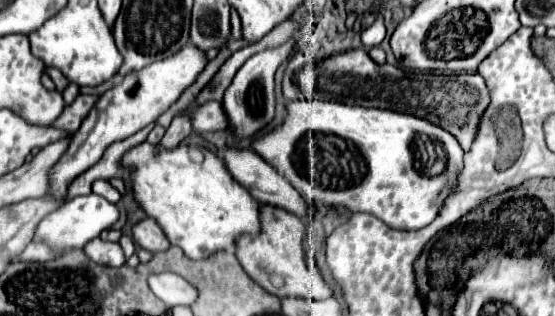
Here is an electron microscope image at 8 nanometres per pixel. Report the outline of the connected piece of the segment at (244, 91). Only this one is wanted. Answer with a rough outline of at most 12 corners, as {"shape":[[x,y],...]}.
{"shape":[[291,52],[251,56],[225,92],[235,140],[255,136],[275,118],[273,76]]}

